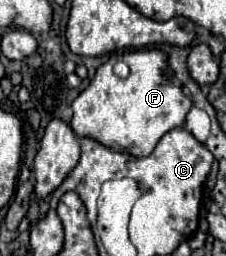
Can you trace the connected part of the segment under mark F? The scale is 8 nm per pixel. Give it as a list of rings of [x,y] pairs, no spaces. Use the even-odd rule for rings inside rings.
[[[134,50],[134,52],[114,54],[114,56],[110,56],[108,62],[98,66],[98,70],[96,70],[94,78],[90,80],[88,88],[82,90],[78,94],[78,98],[72,102],[74,116],[72,116],[70,126],[76,132],[76,136],[90,136],[90,138],[94,138],[94,140],[114,148],[114,150],[130,152],[132,156],[148,156],[154,150],[154,146],[158,144],[158,140],[168,130],[184,124],[190,106],[192,106],[192,100],[170,78],[170,72],[168,72],[168,54],[162,52],[162,50]],[[118,58],[122,58],[130,66],[130,76],[126,80],[116,78],[112,74],[112,66],[114,66],[114,62]]]

